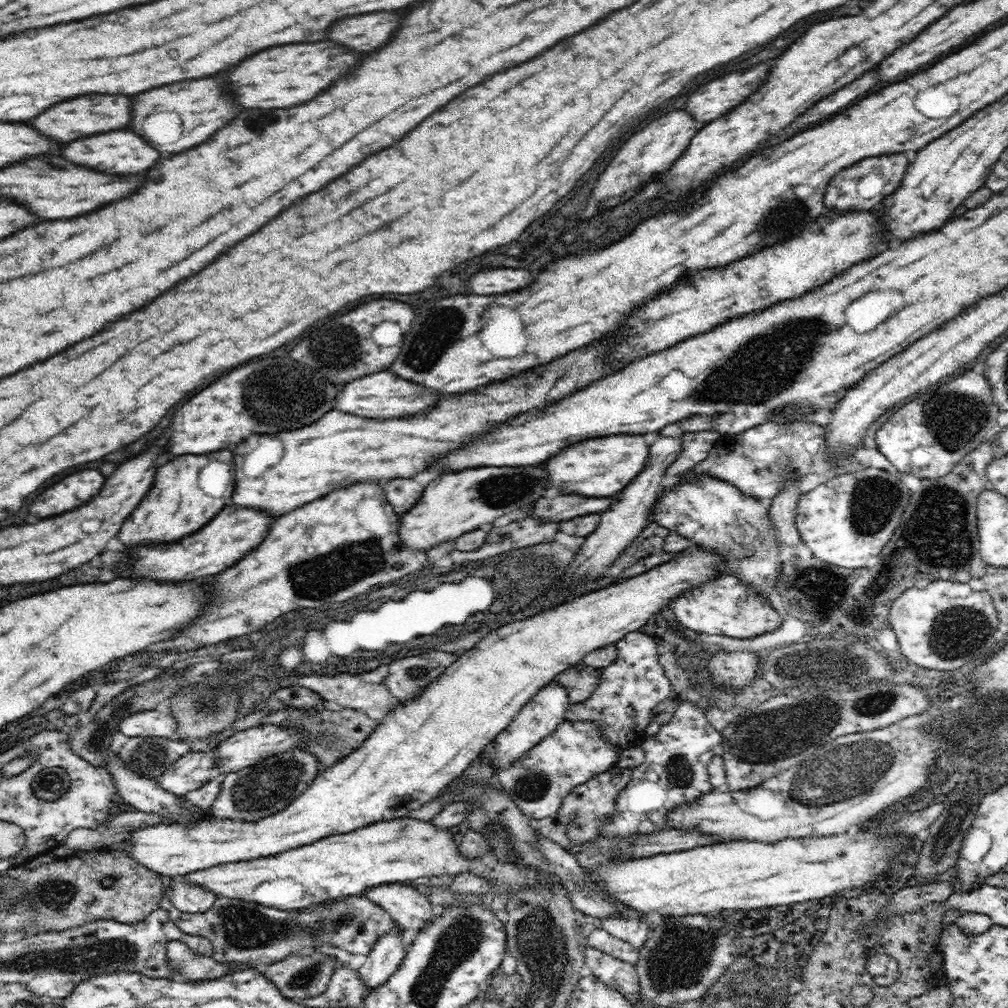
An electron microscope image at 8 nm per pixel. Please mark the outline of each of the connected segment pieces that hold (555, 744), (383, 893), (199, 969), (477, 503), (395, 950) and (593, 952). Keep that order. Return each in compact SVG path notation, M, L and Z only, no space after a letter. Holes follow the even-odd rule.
M562 721L522 758L496 770L495 777L522 813L533 821L552 817L572 788L607 772L619 762L620 747L602 740L602 729L592 721Z
M384 883L368 889L364 894L374 904L384 908L394 923L404 930L413 928L419 931L440 916L440 909L432 905L412 883Z
M172 941L167 944L167 959L171 968L189 980L201 981L220 978L228 971L245 969L249 964L221 963L214 957L200 955L182 941Z
M524 466L524 468L466 468L456 474L442 474L434 482L430 482L418 500L418 504L400 516L400 540L410 550L428 550L443 542L454 543L456 538L486 524L494 522L498 516L518 510L536 502L546 492L546 474L540 466ZM494 476L494 482L488 482L482 488L482 478L488 480ZM478 478L480 478L480 496L478 496ZM468 520L476 524L468 524Z
M396 929L384 933L367 954L366 962L358 969L358 977L366 983L369 992L384 984L398 970L405 957L407 946Z
M590 945L584 948L583 955L585 963L598 979L602 979L608 987L618 990L634 1005L639 1003L640 979L634 965Z

